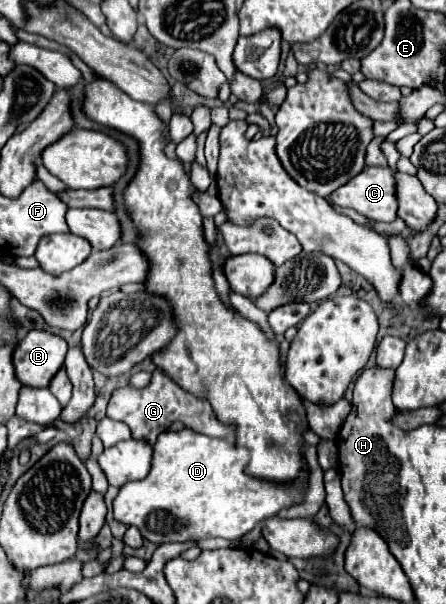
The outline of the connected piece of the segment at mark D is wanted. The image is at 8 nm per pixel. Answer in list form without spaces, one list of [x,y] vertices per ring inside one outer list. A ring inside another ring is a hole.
[[[167,430],[157,438],[157,444],[153,446],[149,476],[139,482],[127,482],[125,486],[119,488],[119,494],[113,500],[113,516],[117,522],[123,522],[125,526],[135,526],[141,532],[141,536],[153,544],[187,542],[201,538],[237,540],[249,530],[253,530],[257,524],[261,524],[265,518],[271,518],[279,510],[297,504],[307,486],[305,480],[303,484],[301,480],[297,480],[285,486],[263,482],[259,478],[245,474],[247,464],[249,464],[247,450],[235,448],[235,444],[231,442],[209,438],[193,430],[181,430],[181,432]]]

